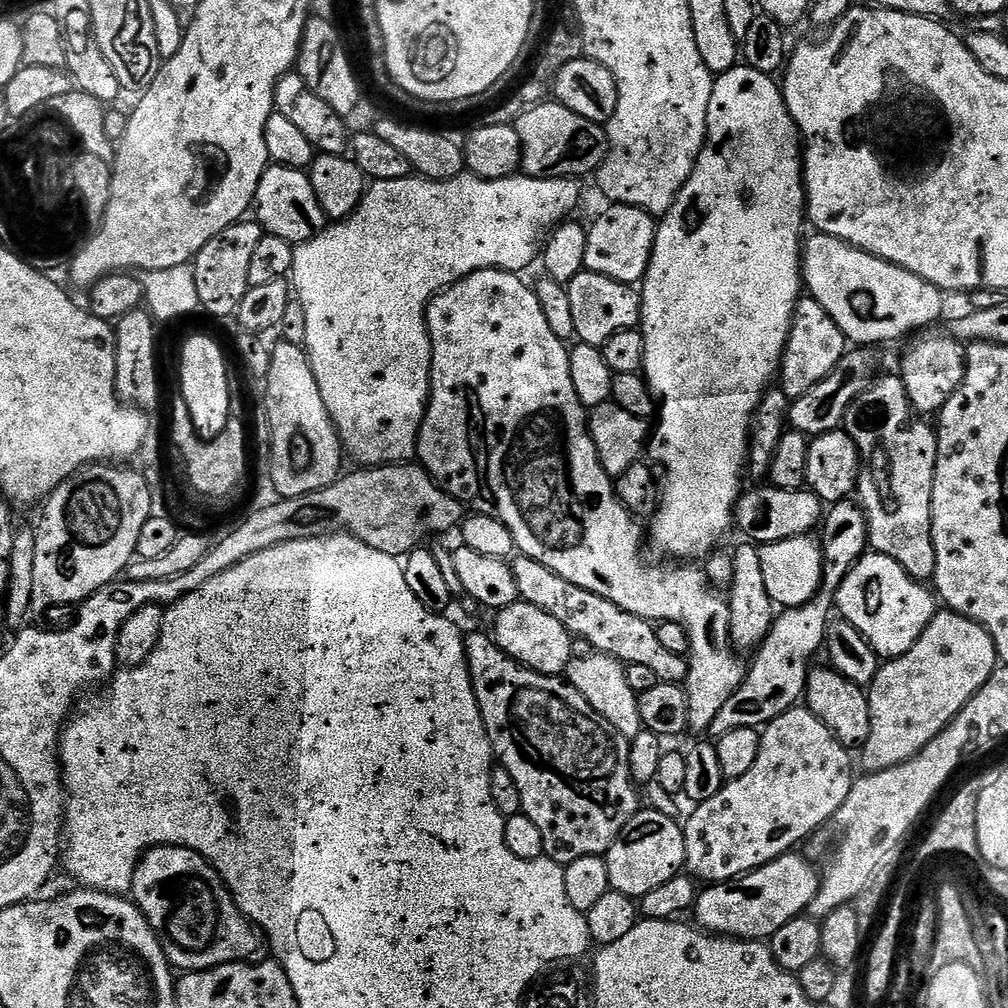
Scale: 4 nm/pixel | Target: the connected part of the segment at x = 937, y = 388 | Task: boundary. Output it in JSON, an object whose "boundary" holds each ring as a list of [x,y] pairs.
{"boundary":[[[951,334],[923,336],[916,338],[921,340],[911,341],[912,349],[904,356],[902,379],[904,389],[908,392],[908,401],[912,403],[913,413],[928,418],[931,412],[932,415],[938,414],[944,409],[946,402],[950,402],[950,398],[960,389],[964,374],[968,370],[968,362],[965,345]]]}

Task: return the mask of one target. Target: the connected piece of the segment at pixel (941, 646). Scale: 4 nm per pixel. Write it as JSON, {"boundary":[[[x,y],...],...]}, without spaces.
{"boundary":[[[951,610],[937,611],[936,616],[930,622],[930,626],[926,626],[926,630],[922,630],[922,638],[918,638],[918,642],[914,642],[914,646],[910,646],[910,650],[906,650],[906,654],[889,659],[887,662],[881,663],[878,674],[874,678],[874,682],[866,689],[868,693],[868,705],[870,706],[870,734],[862,745],[860,760],[858,756],[858,764],[864,767],[865,773],[881,772],[882,770],[890,770],[894,766],[906,763],[910,758],[914,758],[914,754],[921,752],[924,747],[947,726],[955,716],[966,706],[966,702],[970,702],[970,698],[974,698],[974,694],[978,694],[978,690],[982,690],[982,686],[986,686],[986,682],[992,673],[998,667],[998,657],[996,655],[996,647],[990,638],[990,634],[978,622],[974,622],[970,618],[966,618],[962,614]]]}

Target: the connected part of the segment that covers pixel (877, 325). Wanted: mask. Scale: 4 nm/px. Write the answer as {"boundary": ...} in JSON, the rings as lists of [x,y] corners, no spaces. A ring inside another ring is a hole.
{"boundary":[[[813,231],[811,235],[802,244],[804,288],[807,295],[816,300],[822,306],[822,310],[830,314],[830,318],[834,318],[845,341],[856,346],[881,346],[880,344],[886,343],[887,340],[900,340],[903,336],[911,337],[919,333],[924,330],[919,328],[934,323],[943,314],[945,293],[930,282],[918,278],[910,270],[891,264],[889,260],[880,256],[863,252],[861,248],[853,248],[844,240],[827,236],[824,232]]]}

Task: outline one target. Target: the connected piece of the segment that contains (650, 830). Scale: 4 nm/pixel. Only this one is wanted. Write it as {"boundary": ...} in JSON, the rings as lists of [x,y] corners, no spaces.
{"boundary":[[[641,810],[633,814],[606,854],[611,891],[633,898],[650,894],[662,882],[681,875],[686,858],[684,829],[664,812]]]}

